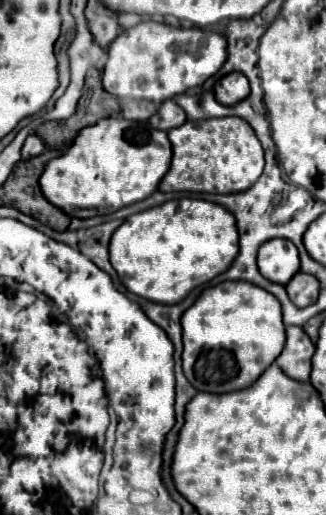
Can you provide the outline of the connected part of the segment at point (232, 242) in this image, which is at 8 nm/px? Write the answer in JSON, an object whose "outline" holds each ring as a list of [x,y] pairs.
{"outline":[[[180,198],[138,212],[122,222],[110,240],[110,262],[136,296],[160,304],[180,302],[192,288],[228,270],[238,254],[236,218],[220,204]]]}

